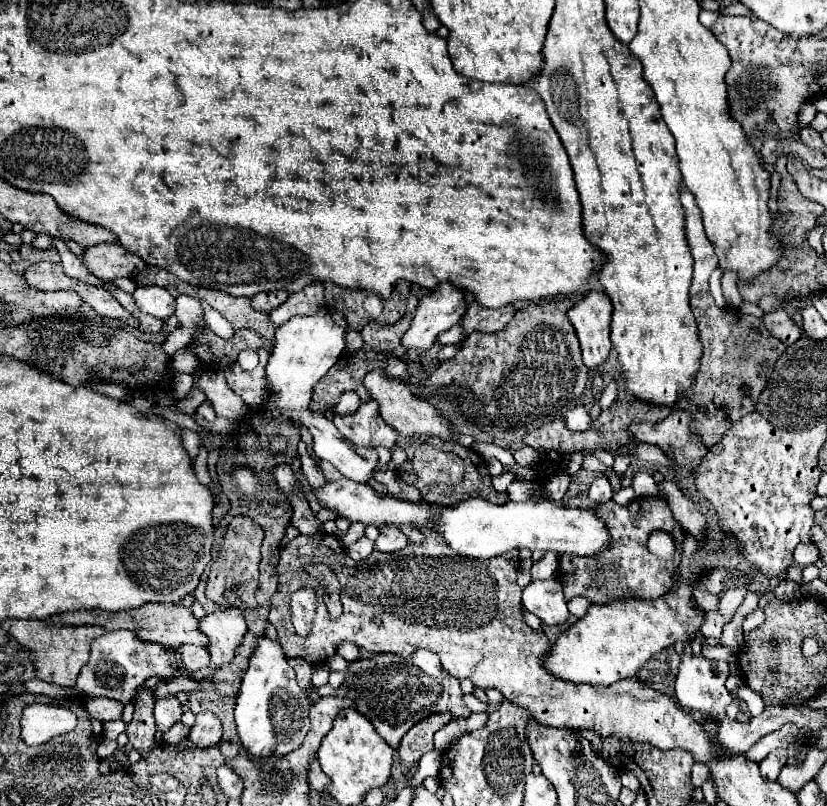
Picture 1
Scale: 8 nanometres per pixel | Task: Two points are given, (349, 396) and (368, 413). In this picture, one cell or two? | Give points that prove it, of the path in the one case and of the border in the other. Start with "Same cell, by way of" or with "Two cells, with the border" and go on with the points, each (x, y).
Two cells, with the border (333, 414), (343, 416), (353, 415), (360, 408), (361, 403)

